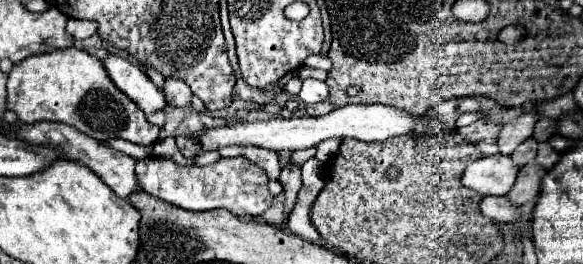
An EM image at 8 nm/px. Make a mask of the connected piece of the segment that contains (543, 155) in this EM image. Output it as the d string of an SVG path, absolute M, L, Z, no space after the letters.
M542 143L540 147L538 147L538 155L536 155L536 161L538 161L538 165L540 167L544 167L544 169L550 169L556 161L558 161L558 153L548 145L548 143Z

